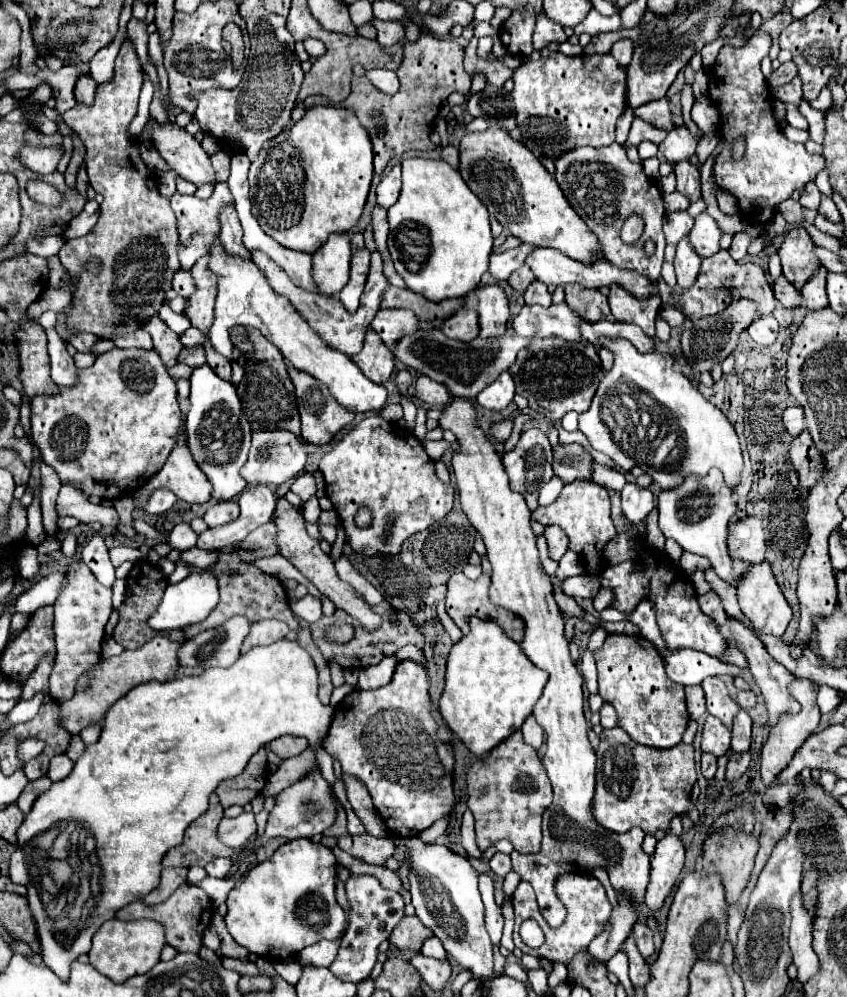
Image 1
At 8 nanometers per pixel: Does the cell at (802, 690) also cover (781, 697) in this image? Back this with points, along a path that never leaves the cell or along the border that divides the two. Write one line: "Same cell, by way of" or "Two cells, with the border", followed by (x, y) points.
Two cells, with the border (777, 725), (784, 715), (795, 715), (800, 711), (800, 704), (796, 701), (795, 697), (792, 697), (789, 690), (789, 686), (796, 680), (796, 677)

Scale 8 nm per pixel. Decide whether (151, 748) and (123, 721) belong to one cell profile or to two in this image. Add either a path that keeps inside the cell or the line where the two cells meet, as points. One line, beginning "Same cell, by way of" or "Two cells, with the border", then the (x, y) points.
Same cell, by way of (139, 731)

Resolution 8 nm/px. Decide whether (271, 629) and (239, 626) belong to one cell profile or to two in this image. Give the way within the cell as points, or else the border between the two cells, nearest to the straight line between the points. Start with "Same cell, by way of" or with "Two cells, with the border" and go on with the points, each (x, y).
Two cells, with the border (242, 653), (241, 648), (243, 642), (245, 641), (245, 638), (249, 635), (249, 632), (251, 631), (252, 623)

